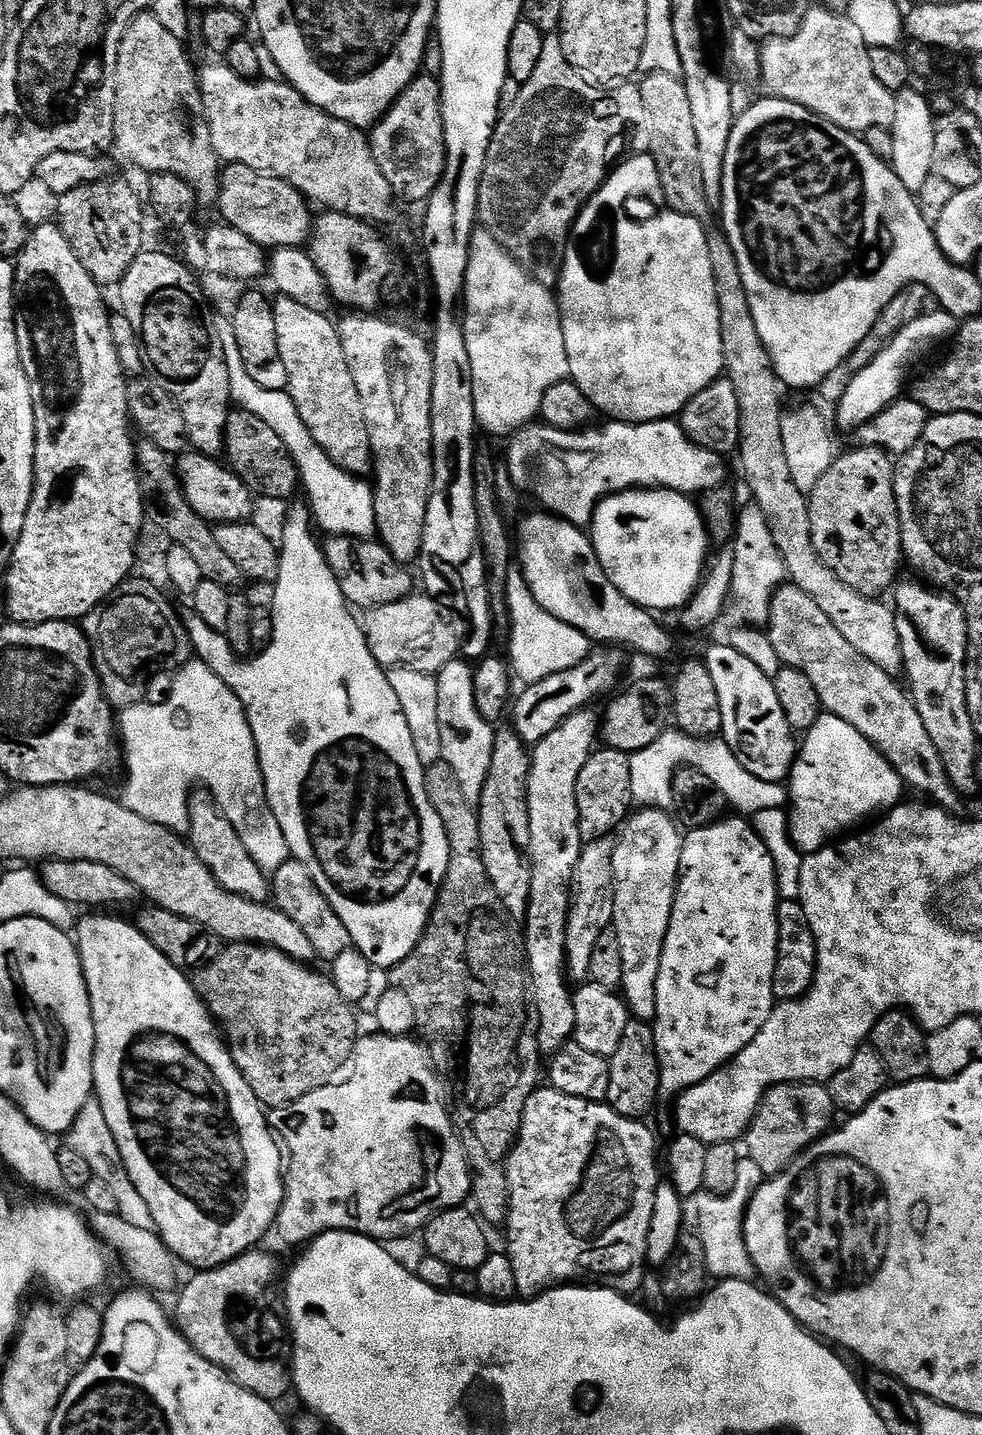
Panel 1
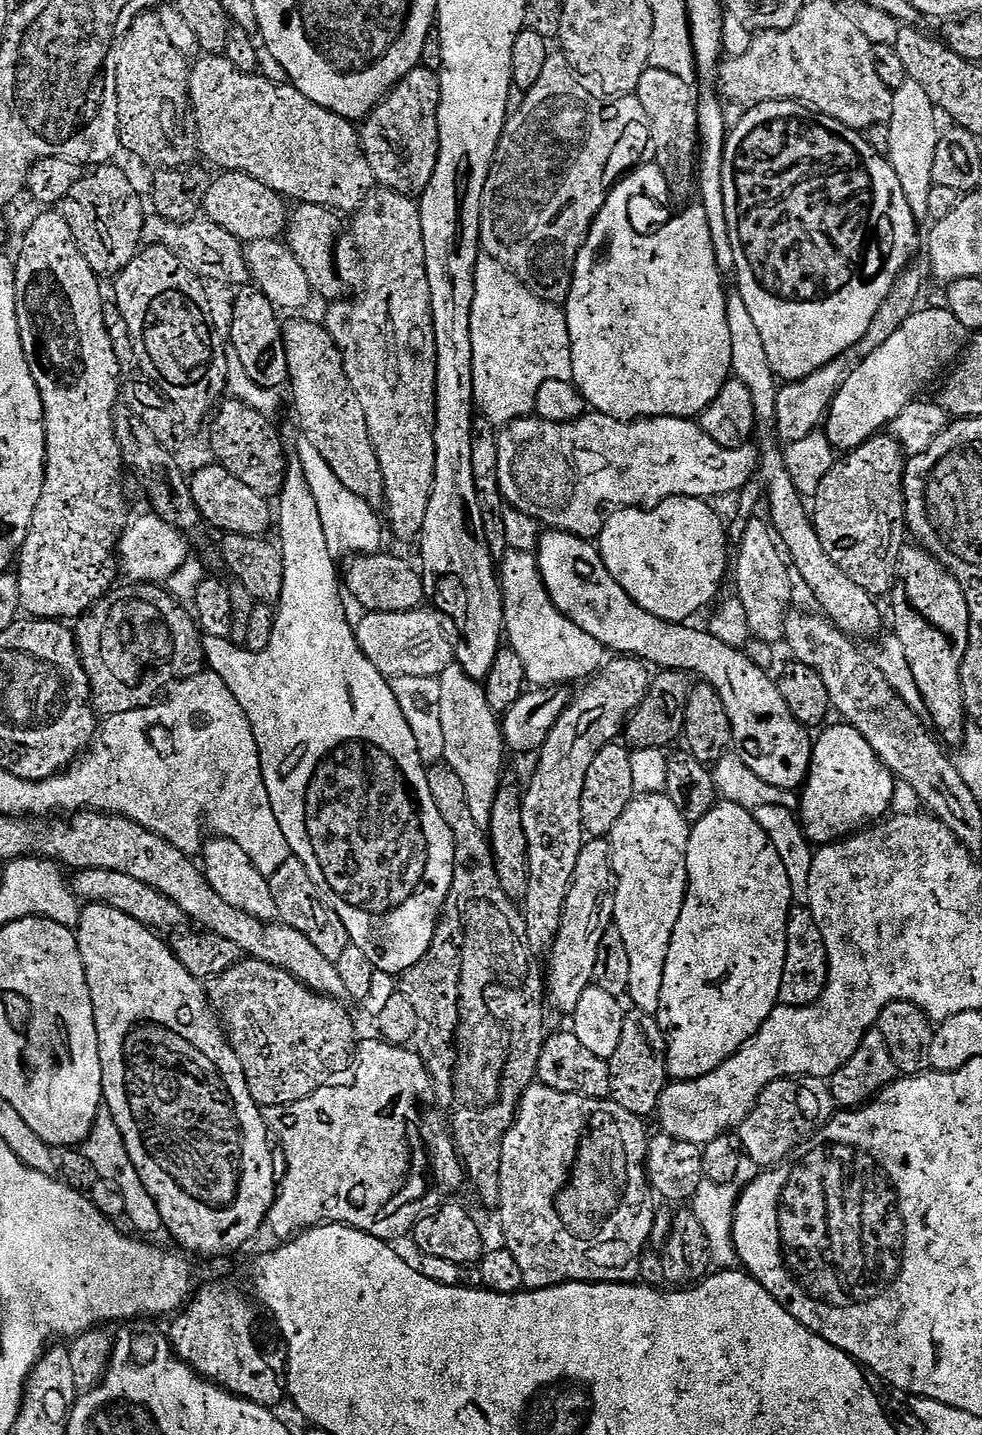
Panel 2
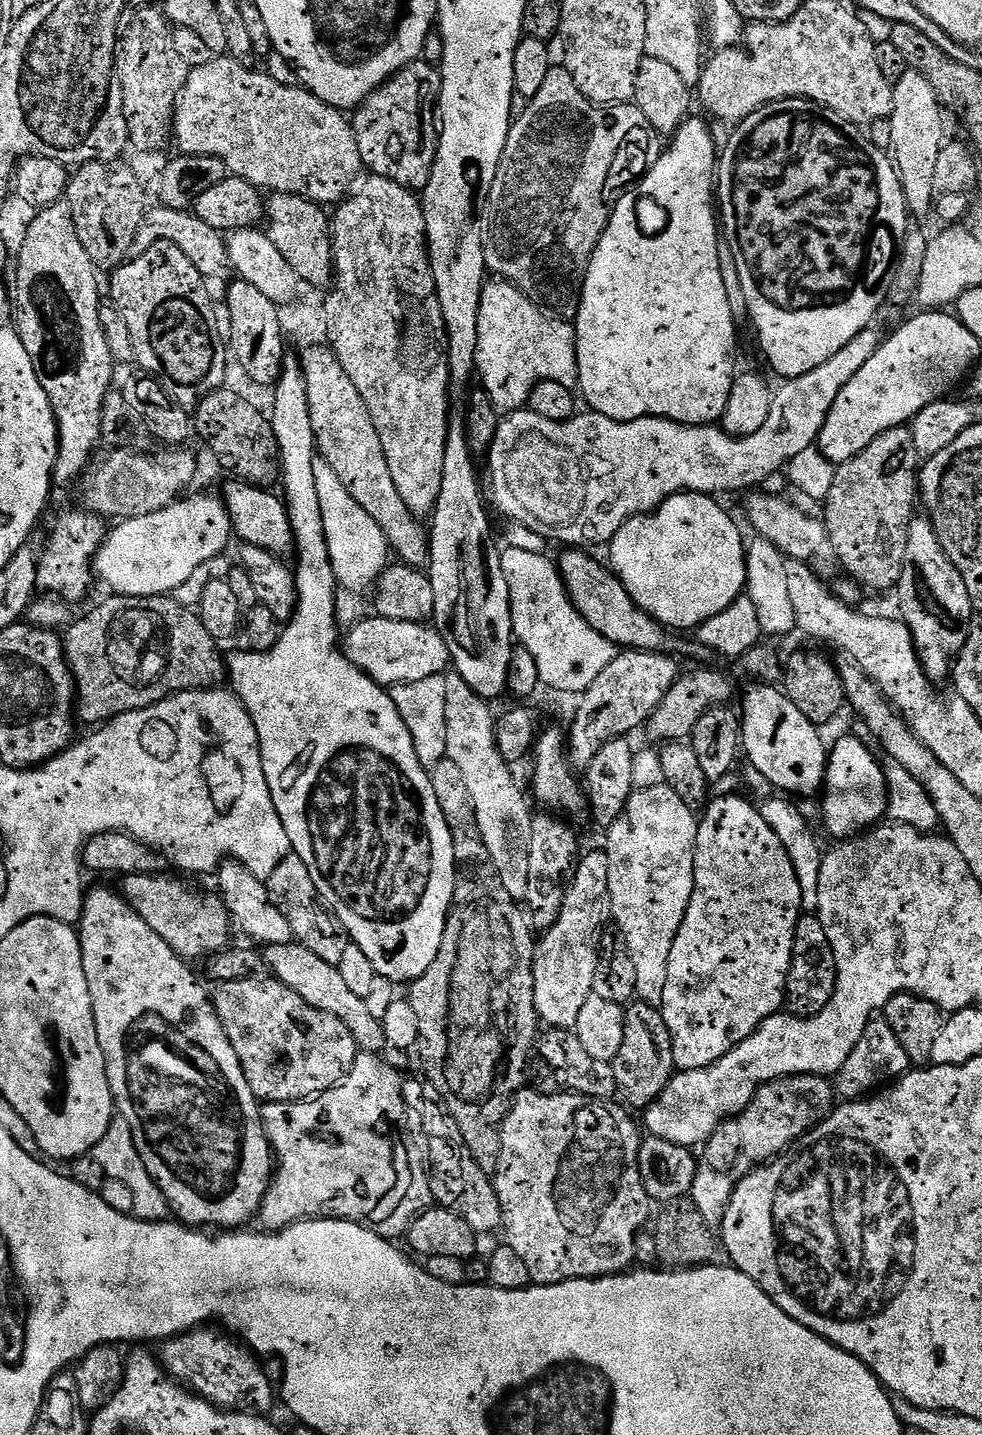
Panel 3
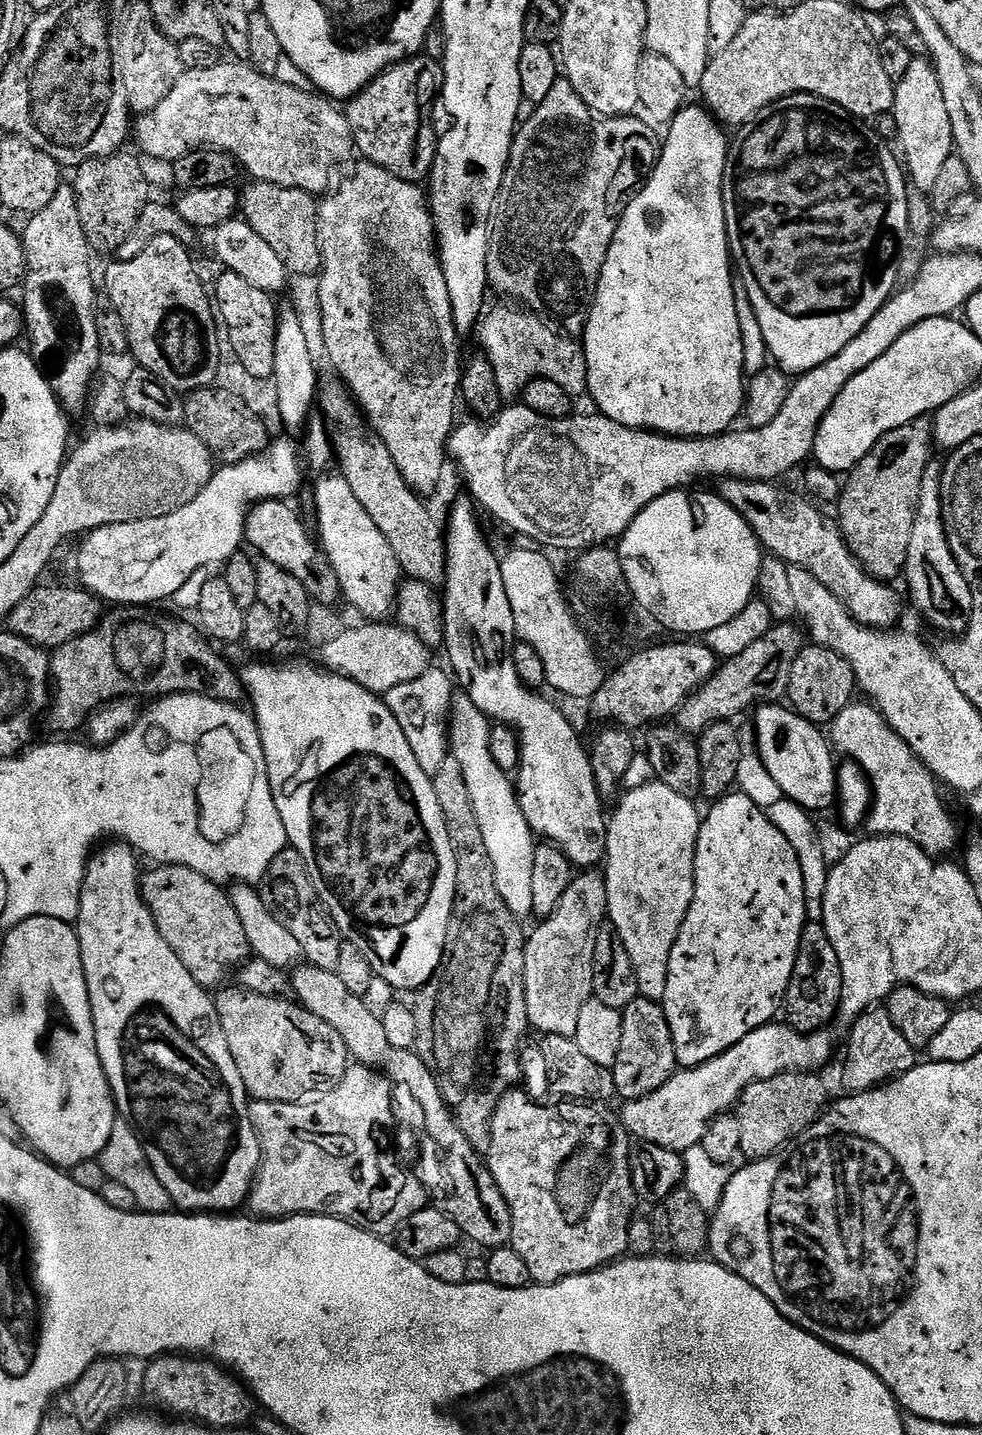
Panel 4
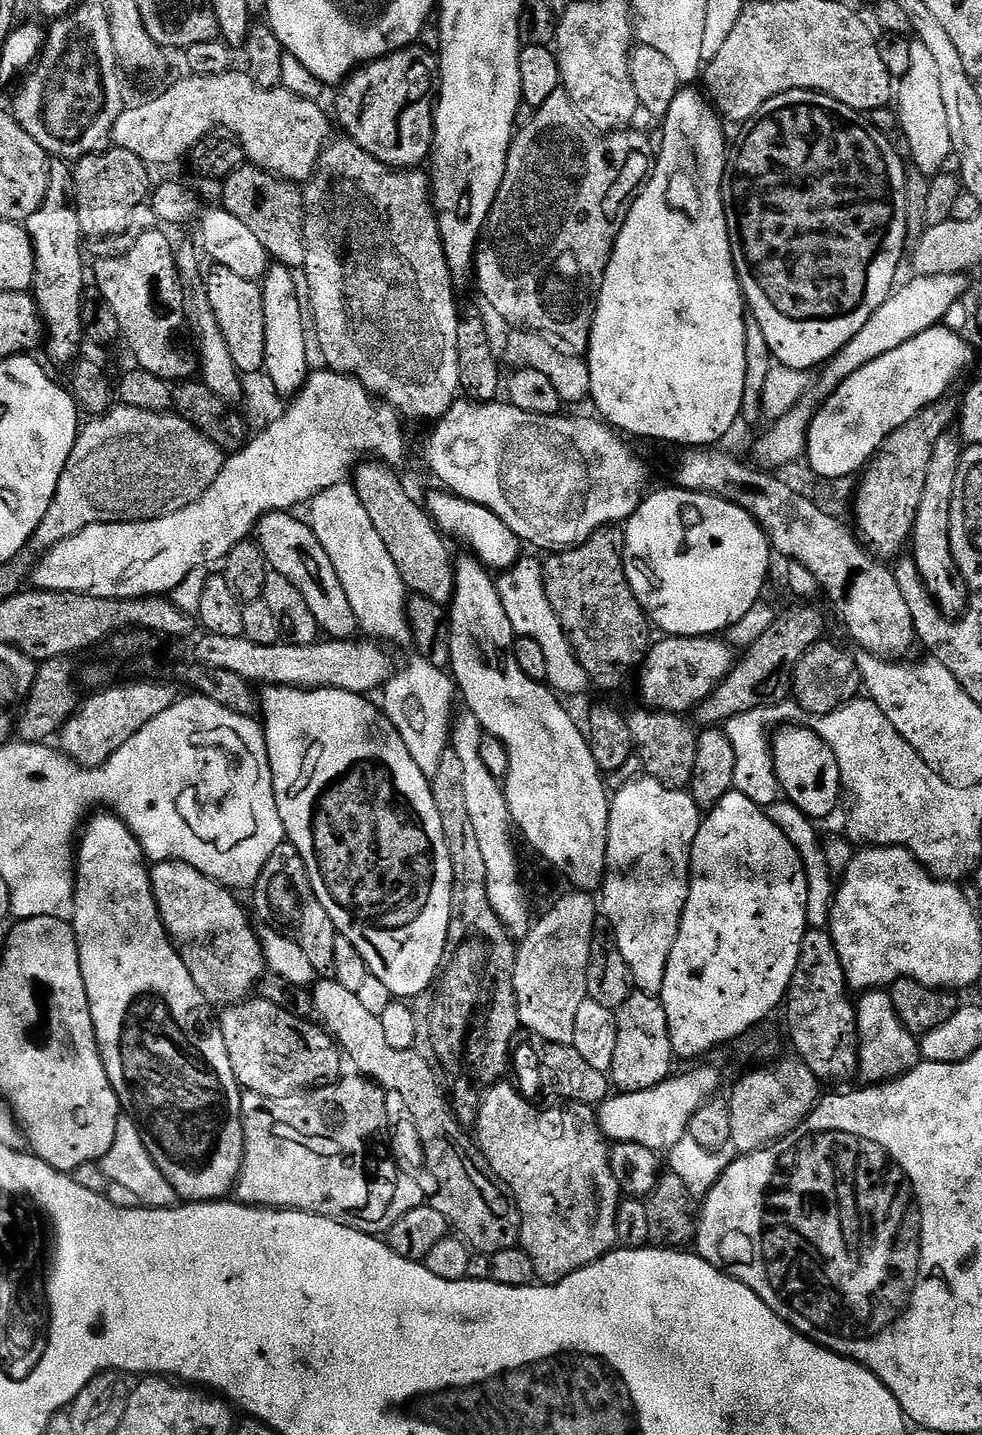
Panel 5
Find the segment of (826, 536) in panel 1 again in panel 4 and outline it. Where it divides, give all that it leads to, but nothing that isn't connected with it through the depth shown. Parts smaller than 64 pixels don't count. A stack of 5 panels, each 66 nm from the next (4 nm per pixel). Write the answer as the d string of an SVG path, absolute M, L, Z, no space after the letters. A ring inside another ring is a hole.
M919 416L898 430L890 430L890 434L870 449L866 458L852 467L843 481L838 501L840 533L856 561L875 580L896 582L892 580L901 579L906 566L906 550L910 546L910 529L914 527L914 514L918 510L918 494L922 490L922 478L928 469L931 452L934 452L933 421L928 416Z

